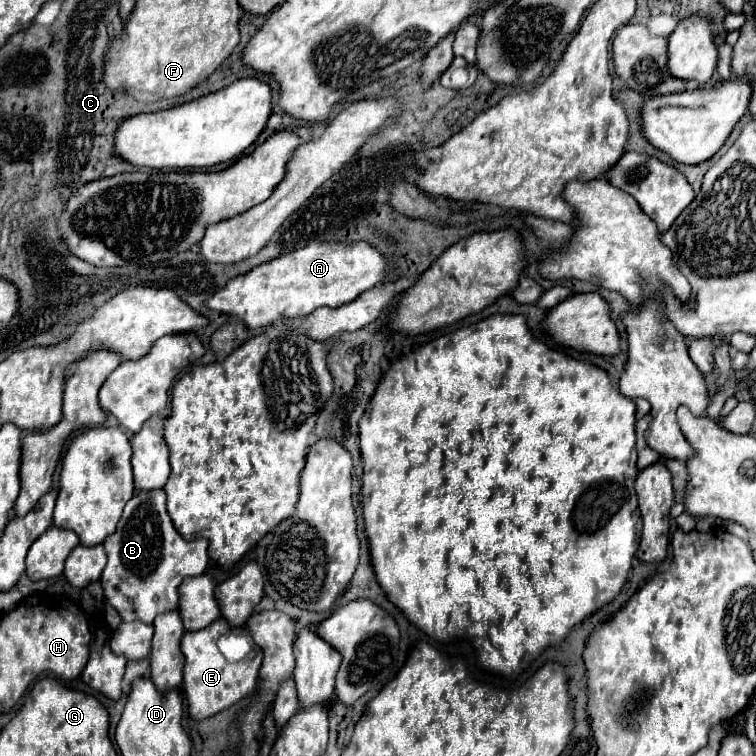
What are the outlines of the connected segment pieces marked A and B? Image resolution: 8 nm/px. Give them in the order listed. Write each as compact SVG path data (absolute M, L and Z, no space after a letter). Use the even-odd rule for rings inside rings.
M365 241L353 245L311 243L229 281L221 291L207 299L207 305L241 319L251 331L261 331L281 319L305 317L317 307L341 307L351 303L363 291L381 283L385 267L387 265L377 249Z
M139 491L123 509L117 531L105 539L107 565L101 573L105 599L125 623L153 623L159 613L177 609L177 587L185 577L203 575L209 555L205 539L183 539L165 509L163 491Z

